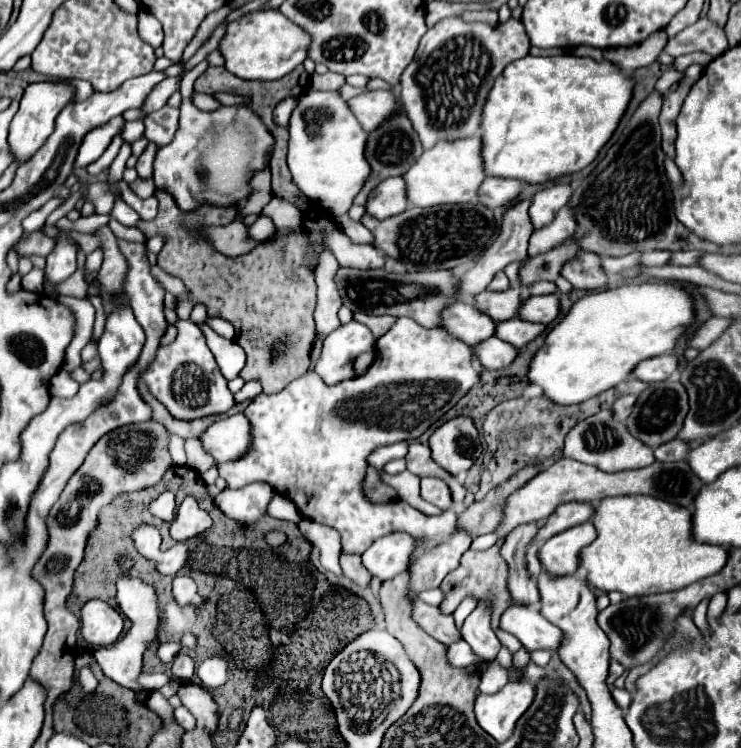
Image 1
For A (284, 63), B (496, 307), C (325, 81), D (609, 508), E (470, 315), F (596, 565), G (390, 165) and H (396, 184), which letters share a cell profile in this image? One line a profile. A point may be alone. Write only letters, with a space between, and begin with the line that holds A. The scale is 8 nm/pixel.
A
B
C
D F
E
G
H

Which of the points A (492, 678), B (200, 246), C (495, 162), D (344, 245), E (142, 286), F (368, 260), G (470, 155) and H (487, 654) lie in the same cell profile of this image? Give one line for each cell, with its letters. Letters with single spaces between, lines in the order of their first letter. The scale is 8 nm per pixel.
A
B
C
D F
E
G
H

